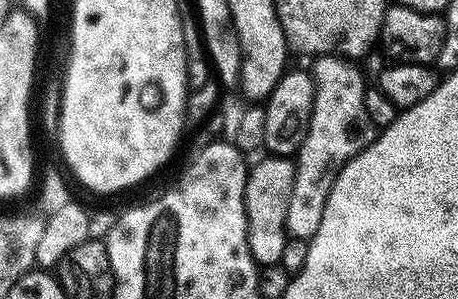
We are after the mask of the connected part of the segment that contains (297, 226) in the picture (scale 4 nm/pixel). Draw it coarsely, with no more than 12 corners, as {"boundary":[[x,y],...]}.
{"boundary":[[314,60],[287,233],[311,240],[333,181],[375,140],[354,62]]}

